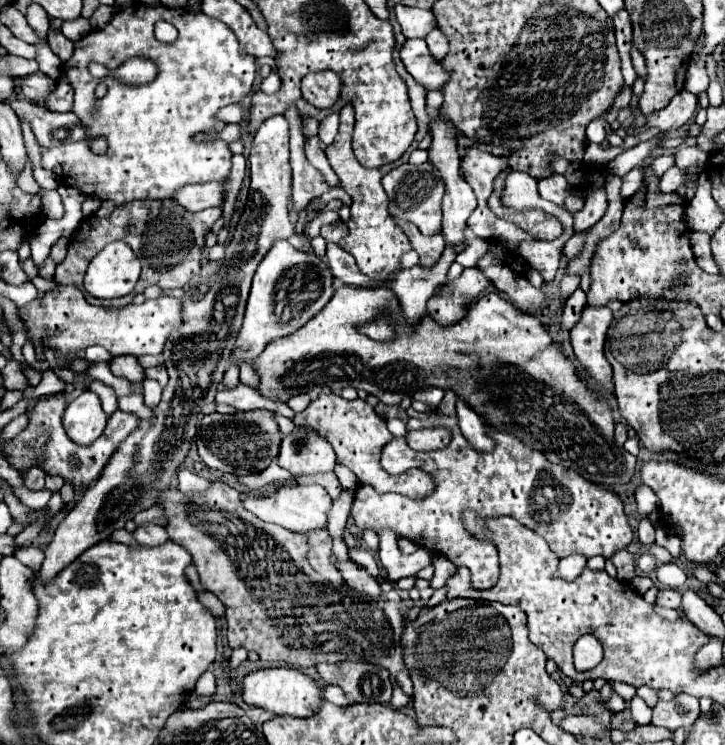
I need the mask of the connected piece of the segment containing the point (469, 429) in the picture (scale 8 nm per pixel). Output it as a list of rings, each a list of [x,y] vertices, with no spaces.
[[[456,401],[456,413],[460,417],[462,433],[466,435],[470,445],[474,449],[478,449],[478,451],[492,451],[494,449],[494,441],[486,435],[486,427],[478,419],[478,415],[464,401]]]

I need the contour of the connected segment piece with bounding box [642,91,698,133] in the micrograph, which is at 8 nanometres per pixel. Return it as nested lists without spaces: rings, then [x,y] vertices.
[[[680,91],[678,97],[674,97],[666,109],[646,115],[646,125],[642,127],[642,131],[650,127],[658,127],[664,133],[680,129],[692,119],[696,107],[698,107],[698,99],[688,91]]]

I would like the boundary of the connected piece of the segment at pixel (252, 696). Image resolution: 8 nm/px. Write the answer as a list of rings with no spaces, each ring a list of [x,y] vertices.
[[[272,667],[250,673],[242,681],[242,699],[252,707],[262,707],[276,715],[294,715],[294,717],[312,717],[318,713],[324,701],[322,685],[318,685],[310,675],[292,669],[292,667]]]

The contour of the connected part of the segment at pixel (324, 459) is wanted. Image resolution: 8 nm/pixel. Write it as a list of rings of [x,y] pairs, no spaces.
[[[304,427],[284,435],[278,465],[290,471],[294,477],[312,471],[332,471],[336,465],[336,453],[332,445],[318,433],[306,435]]]

